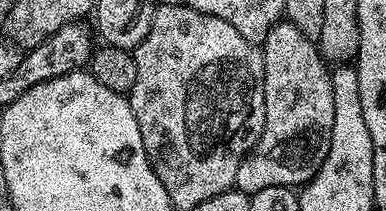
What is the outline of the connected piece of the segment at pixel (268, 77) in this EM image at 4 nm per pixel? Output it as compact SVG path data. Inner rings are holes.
M284 19L265 35L262 52L264 54L264 106L266 107L264 130L252 152L238 167L235 184L235 188L241 193L249 195L262 191L262 187L274 187L275 185L303 187L307 185L326 159L334 127L332 74L320 55L317 42L313 38L302 35L298 27L294 27Z

